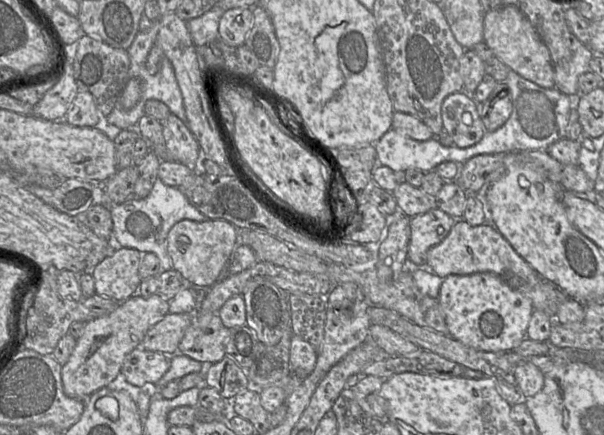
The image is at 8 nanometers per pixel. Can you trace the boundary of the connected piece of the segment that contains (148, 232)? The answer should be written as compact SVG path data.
M160 178L156 179L147 197L131 198L116 206L110 206L110 212L115 248L126 247L141 253L155 253L160 260L161 272L173 269L173 263L167 251L167 236L173 225L183 219L197 222L208 219L190 204L181 189L166 185Z

